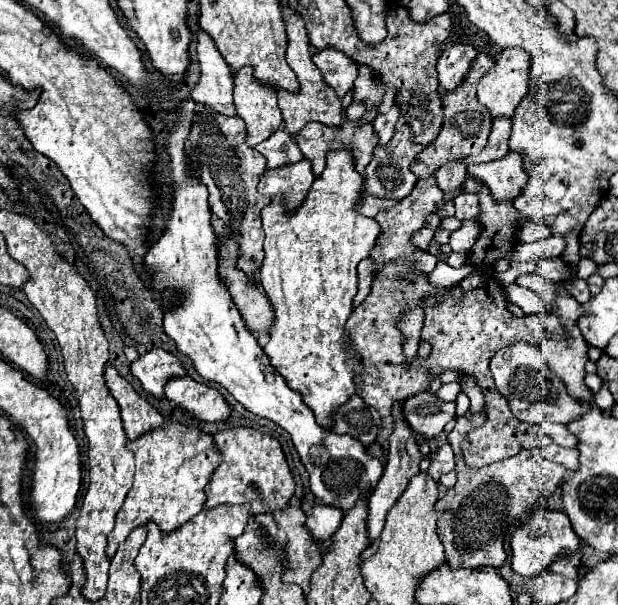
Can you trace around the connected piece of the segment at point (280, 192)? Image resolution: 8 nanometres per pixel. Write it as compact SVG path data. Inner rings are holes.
M301 159L297 163L281 165L277 169L267 169L257 185L257 191L269 197L285 197L287 207L295 209L305 199L311 183L313 183L313 167L309 159Z

